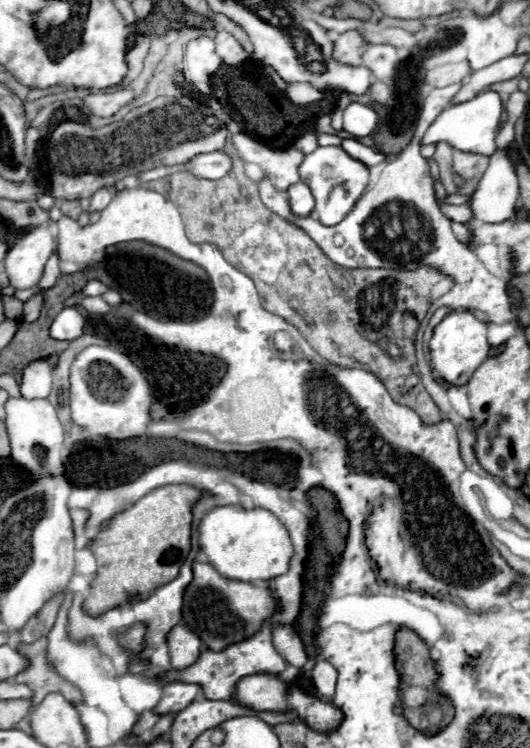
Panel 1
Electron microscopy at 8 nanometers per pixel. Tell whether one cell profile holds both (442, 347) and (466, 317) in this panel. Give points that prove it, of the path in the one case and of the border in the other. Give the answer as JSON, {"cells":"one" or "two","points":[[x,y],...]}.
{"cells":"one","points":[[450,330]]}

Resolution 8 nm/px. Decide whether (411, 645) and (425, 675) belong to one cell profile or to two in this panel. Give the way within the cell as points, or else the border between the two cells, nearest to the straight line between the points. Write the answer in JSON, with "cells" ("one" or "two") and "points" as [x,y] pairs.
{"cells":"one","points":[[420,659]]}

